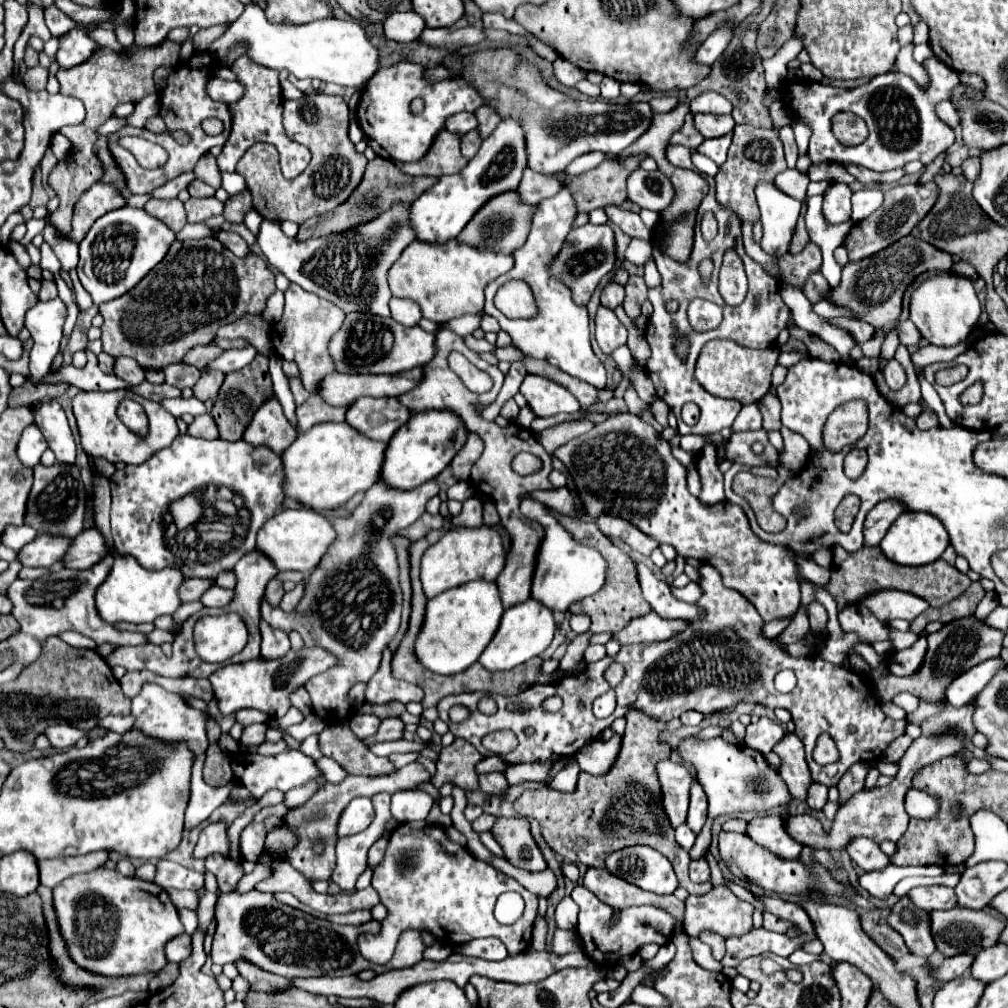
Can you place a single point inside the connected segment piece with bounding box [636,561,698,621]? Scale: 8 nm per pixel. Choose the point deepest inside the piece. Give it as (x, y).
(657, 592)

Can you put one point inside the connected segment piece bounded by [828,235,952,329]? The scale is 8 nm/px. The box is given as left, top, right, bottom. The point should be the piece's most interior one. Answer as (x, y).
(873, 288)

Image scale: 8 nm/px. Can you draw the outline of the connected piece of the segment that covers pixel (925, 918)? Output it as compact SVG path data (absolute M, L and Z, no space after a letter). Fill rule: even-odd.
M908 895L900 897L900 901L890 909L890 915L888 915L888 925L894 927L906 941L906 945L910 947L910 951L914 955L920 955L920 957L930 957L934 951L936 951L936 945L934 945L934 939L932 939L932 933L930 933L930 913L928 911L922 911L922 921L920 925L916 927L910 927L906 923L900 921L900 911L904 907L910 907L910 899Z

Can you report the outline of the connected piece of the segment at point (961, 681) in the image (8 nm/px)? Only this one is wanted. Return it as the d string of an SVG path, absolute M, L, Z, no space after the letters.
M988 659L968 671L964 671L962 675L958 675L948 687L946 687L946 701L950 701L952 705L966 705L974 695L978 695L986 685L988 681L996 675L1000 667L1000 661L998 659Z

